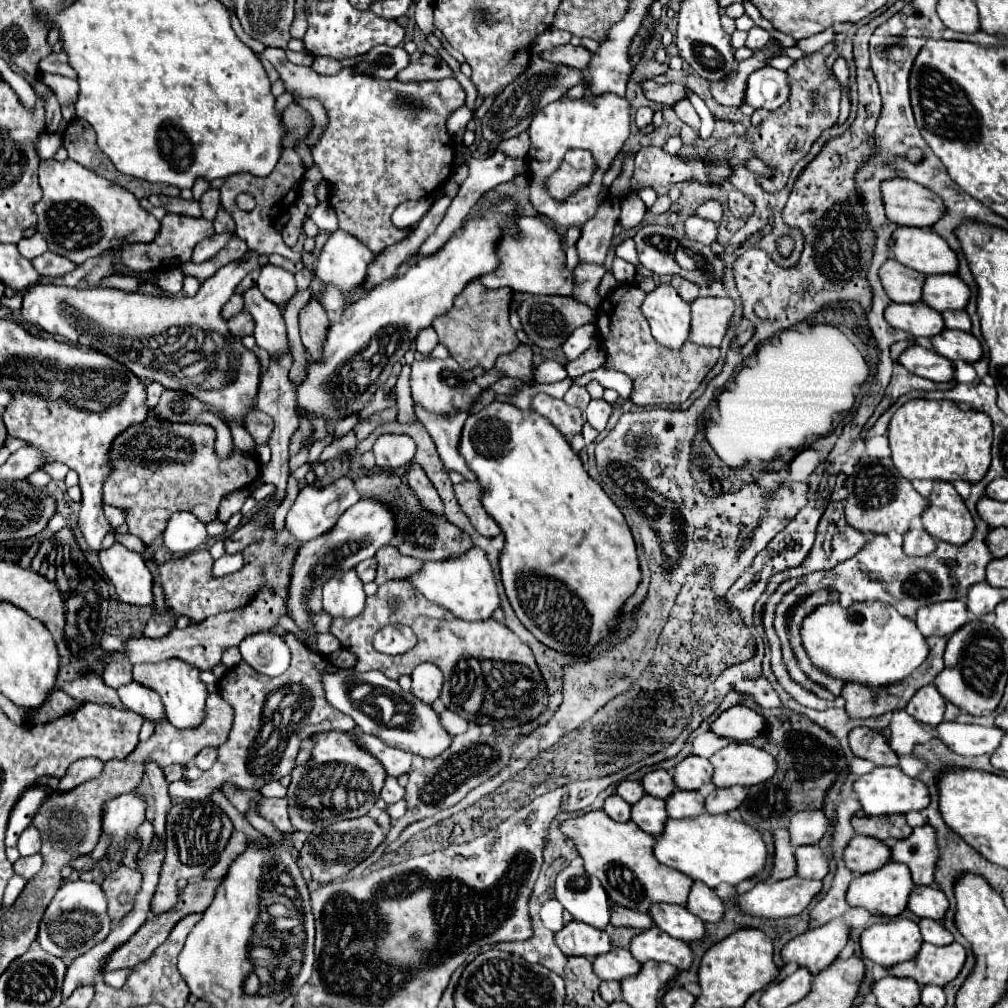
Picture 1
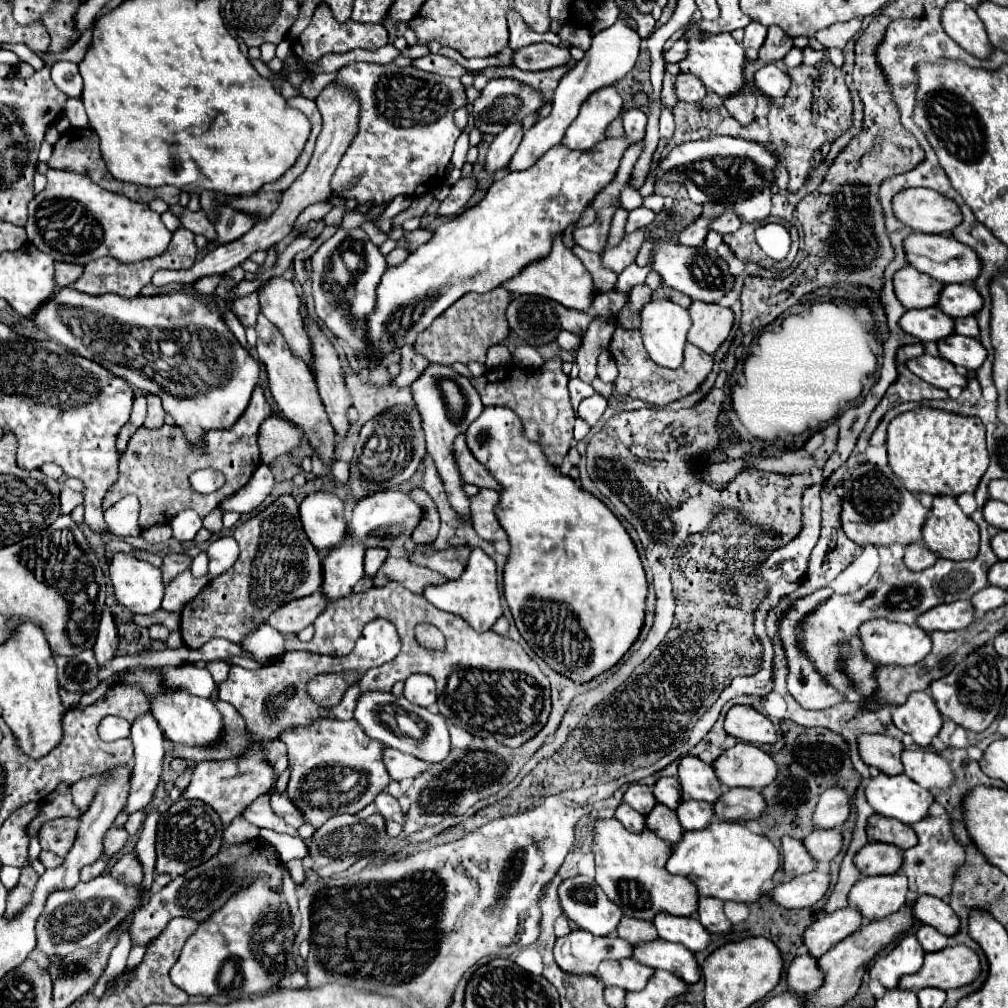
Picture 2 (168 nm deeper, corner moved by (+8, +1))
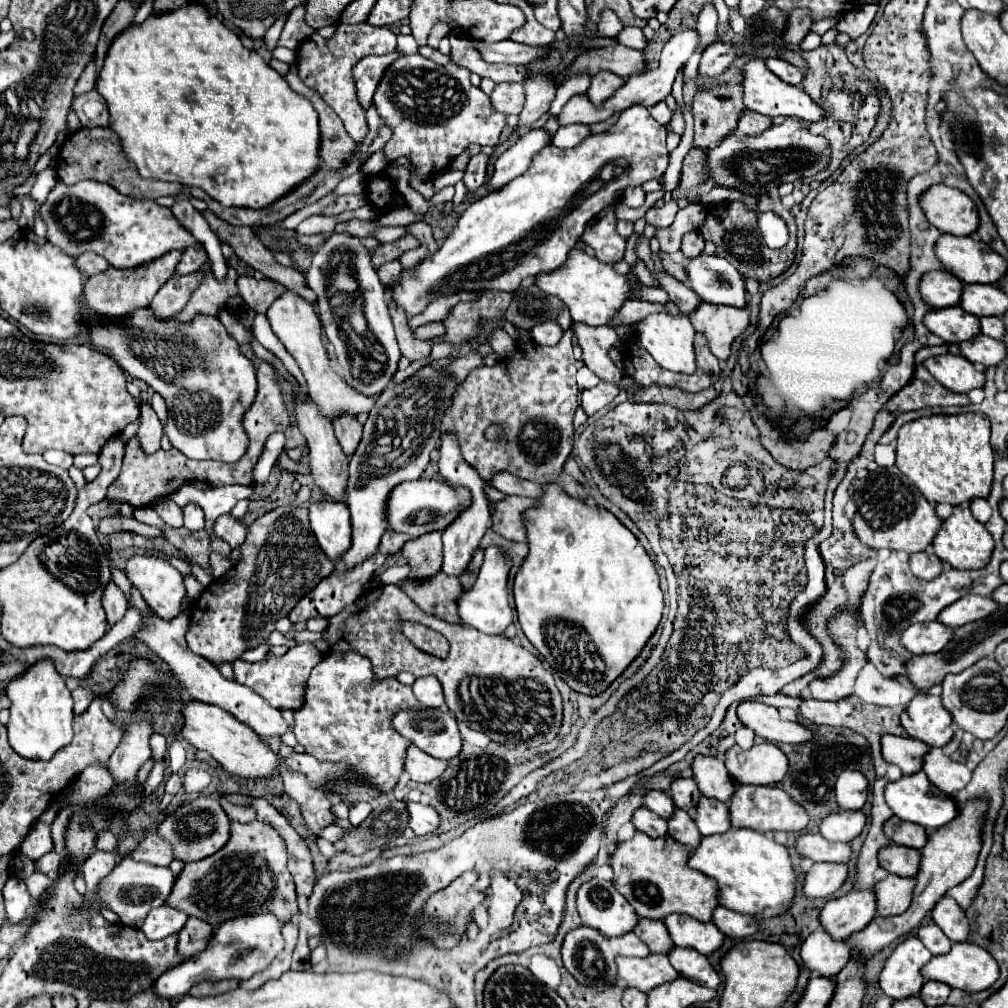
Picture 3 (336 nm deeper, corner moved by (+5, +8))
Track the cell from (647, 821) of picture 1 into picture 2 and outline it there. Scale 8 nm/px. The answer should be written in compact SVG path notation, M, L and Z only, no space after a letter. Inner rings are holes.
M657 803L655 809L645 815L645 827L671 845L675 845L683 835L683 827L679 825L675 811L667 809L663 803Z

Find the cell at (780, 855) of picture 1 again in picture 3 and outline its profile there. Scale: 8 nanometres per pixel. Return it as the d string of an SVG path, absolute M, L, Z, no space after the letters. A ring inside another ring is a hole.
M820 832L800 834L796 848L804 858L812 858L814 862L848 862L852 856L850 844L830 842Z

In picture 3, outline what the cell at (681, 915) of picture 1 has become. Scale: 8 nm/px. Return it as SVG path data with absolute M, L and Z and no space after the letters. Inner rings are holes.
M670 914L670 918L664 920L672 940L676 946L692 948L704 956L716 952L724 944L724 934L716 928L712 922L698 922L692 916L686 914Z

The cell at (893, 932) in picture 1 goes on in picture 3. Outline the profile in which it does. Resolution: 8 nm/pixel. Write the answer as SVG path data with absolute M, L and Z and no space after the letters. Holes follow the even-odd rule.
M908 938L896 946L884 964L880 974L880 988L892 1000L916 996L926 980L922 980L920 968L932 958L928 948L916 938Z

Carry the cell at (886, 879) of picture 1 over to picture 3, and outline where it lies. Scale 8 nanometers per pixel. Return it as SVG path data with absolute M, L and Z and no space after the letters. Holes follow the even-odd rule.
M888 874L886 880L874 886L878 898L878 916L898 916L904 914L912 902L912 892L916 878L902 878Z

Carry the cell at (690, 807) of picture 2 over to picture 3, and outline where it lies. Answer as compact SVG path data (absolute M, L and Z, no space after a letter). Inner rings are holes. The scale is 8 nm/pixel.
M702 796L696 810L698 810L698 816L694 822L702 836L724 834L730 830L730 814L728 814L728 806L724 802Z

